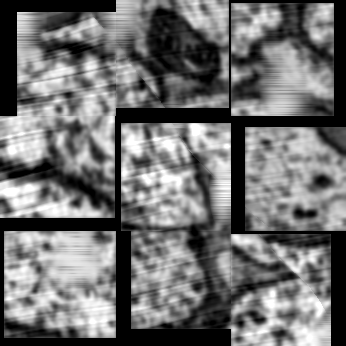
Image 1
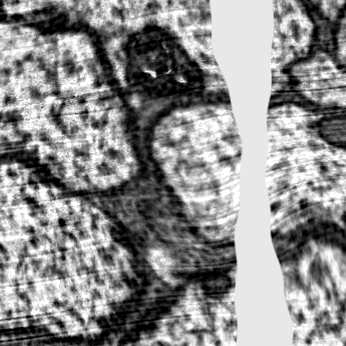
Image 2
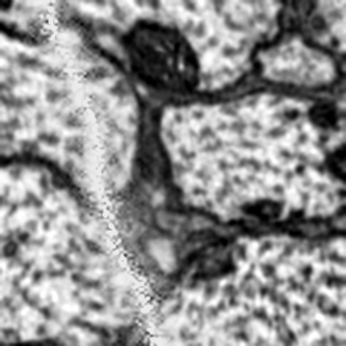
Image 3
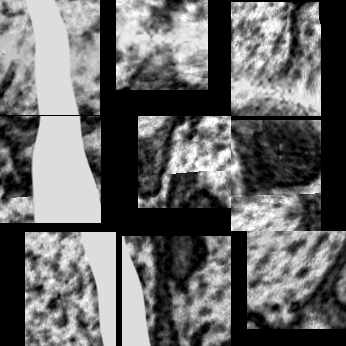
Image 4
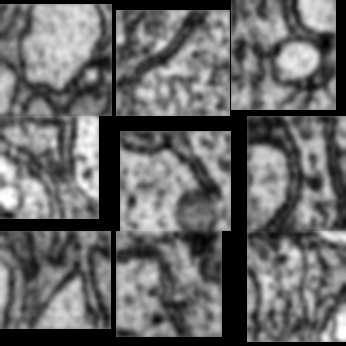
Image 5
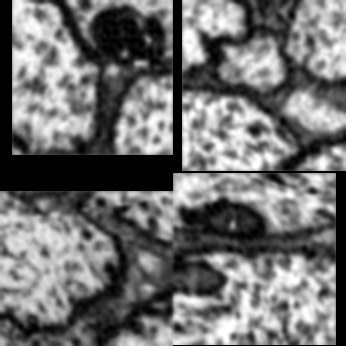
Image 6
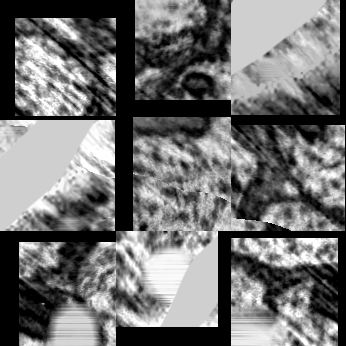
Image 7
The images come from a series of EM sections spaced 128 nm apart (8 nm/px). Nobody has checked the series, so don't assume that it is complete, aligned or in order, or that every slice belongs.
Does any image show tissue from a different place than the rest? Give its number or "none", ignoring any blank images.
5

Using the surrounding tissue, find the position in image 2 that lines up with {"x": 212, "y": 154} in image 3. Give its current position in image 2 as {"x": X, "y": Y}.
{"x": 206, "y": 163}

